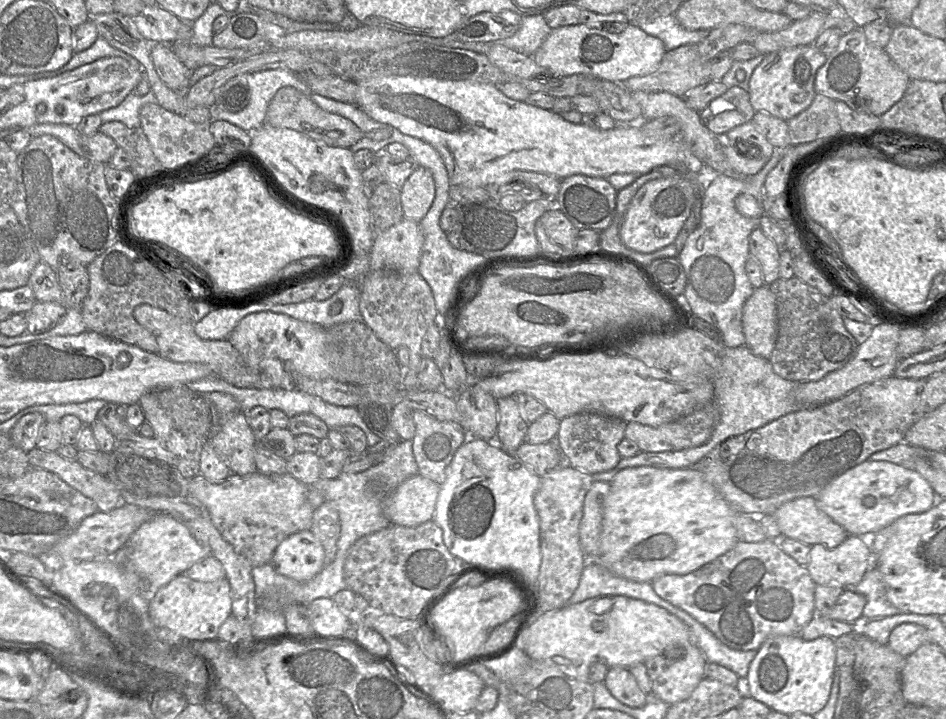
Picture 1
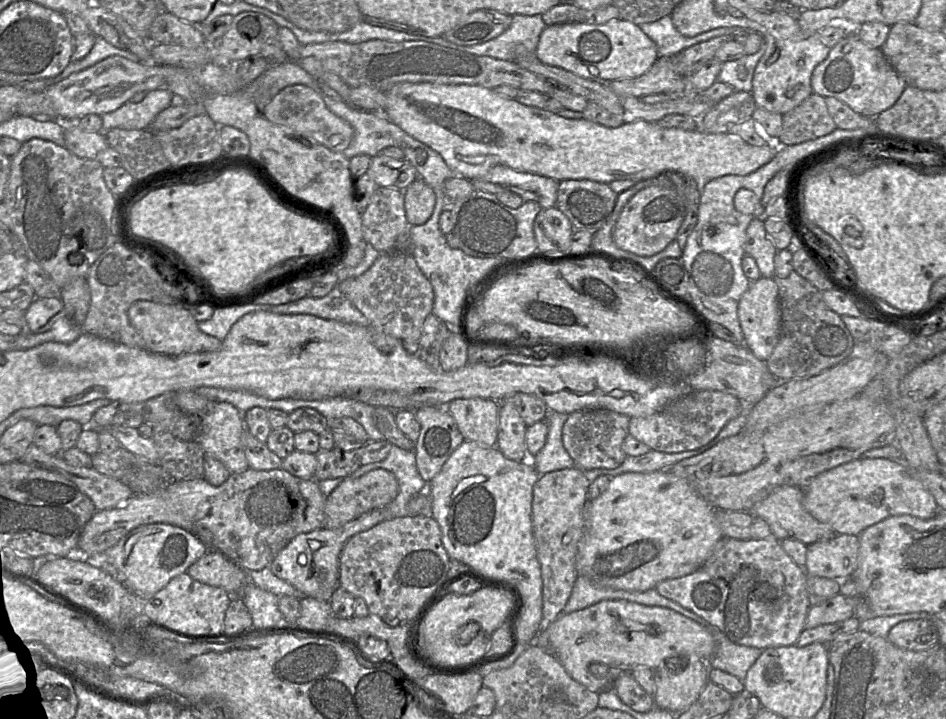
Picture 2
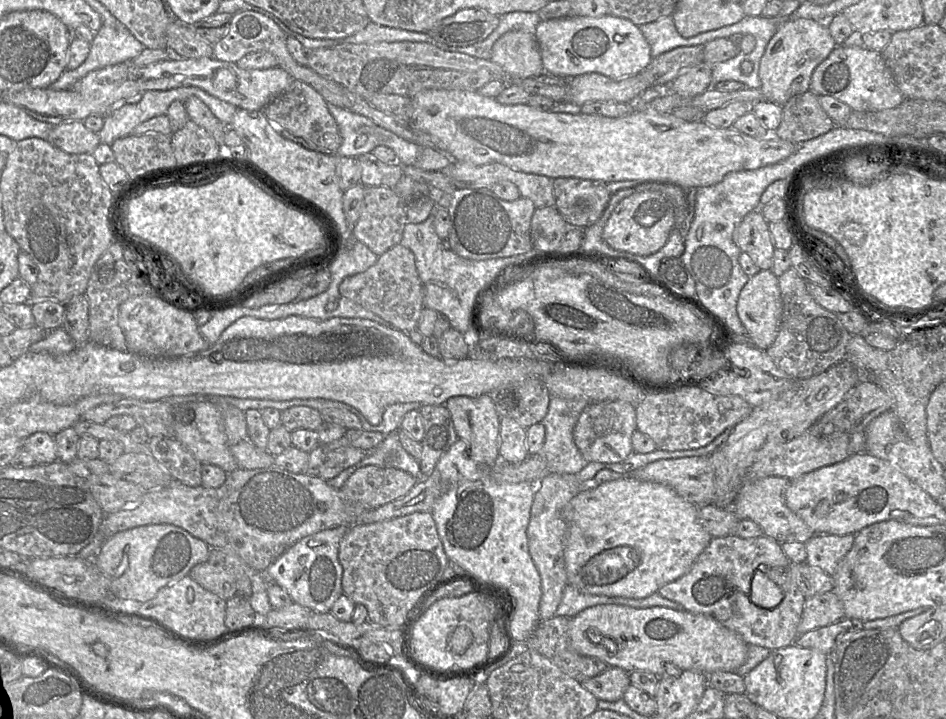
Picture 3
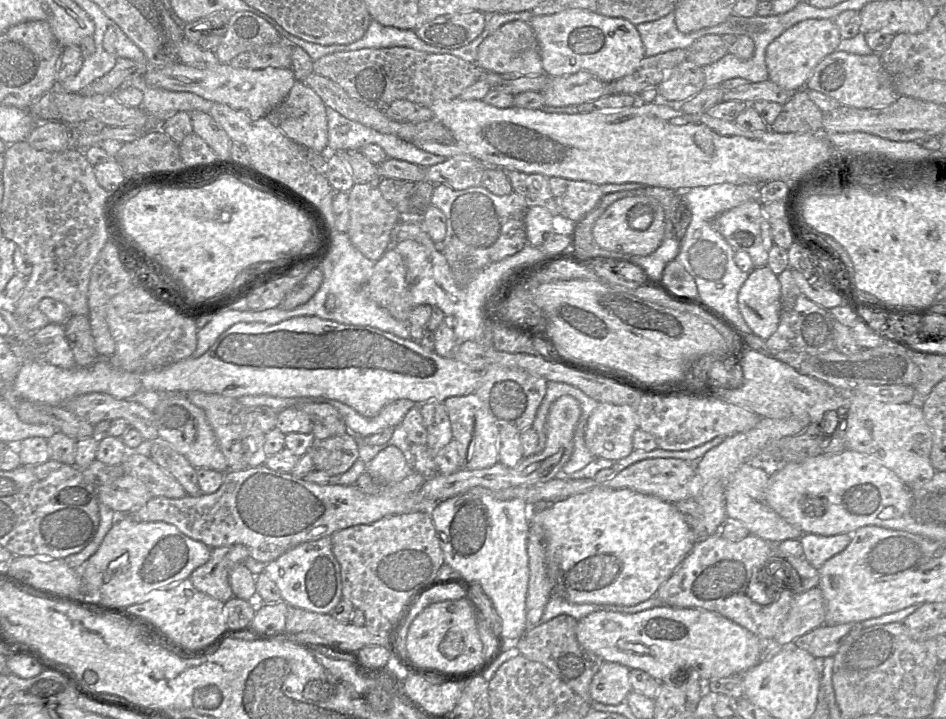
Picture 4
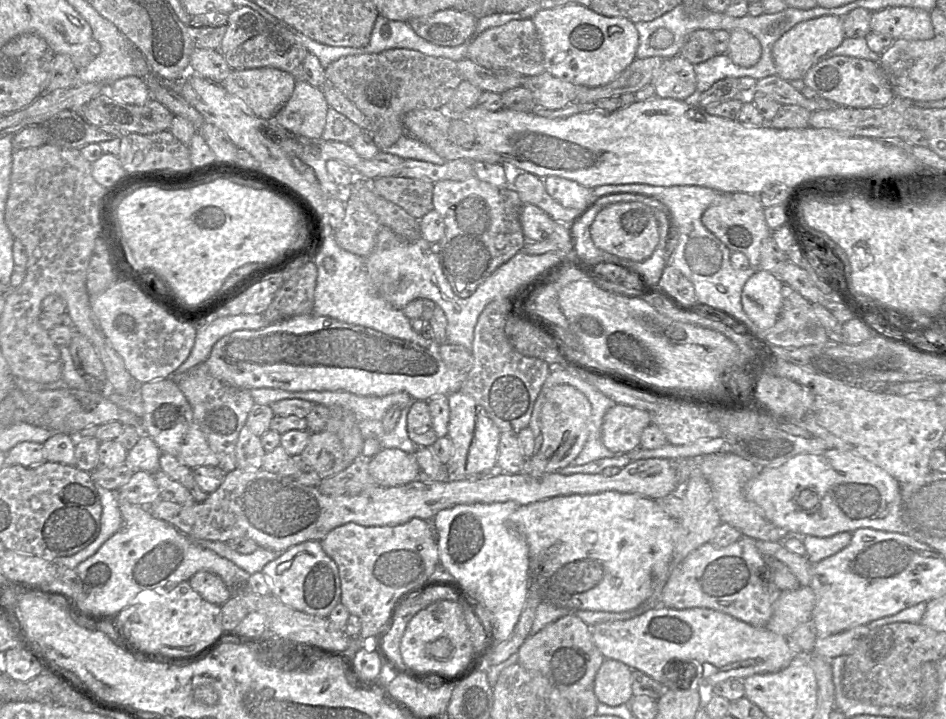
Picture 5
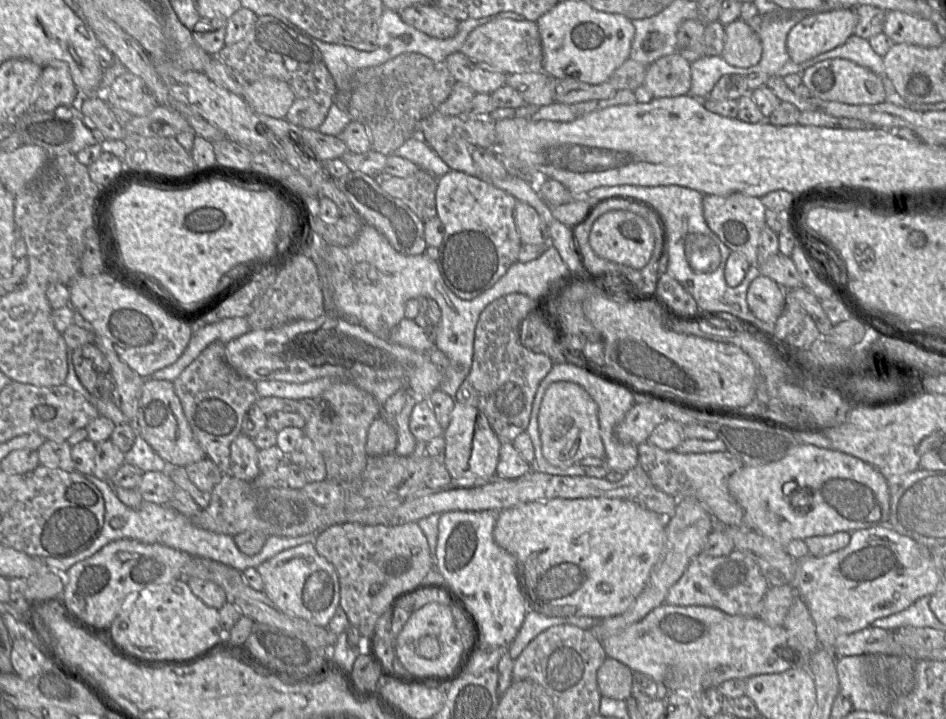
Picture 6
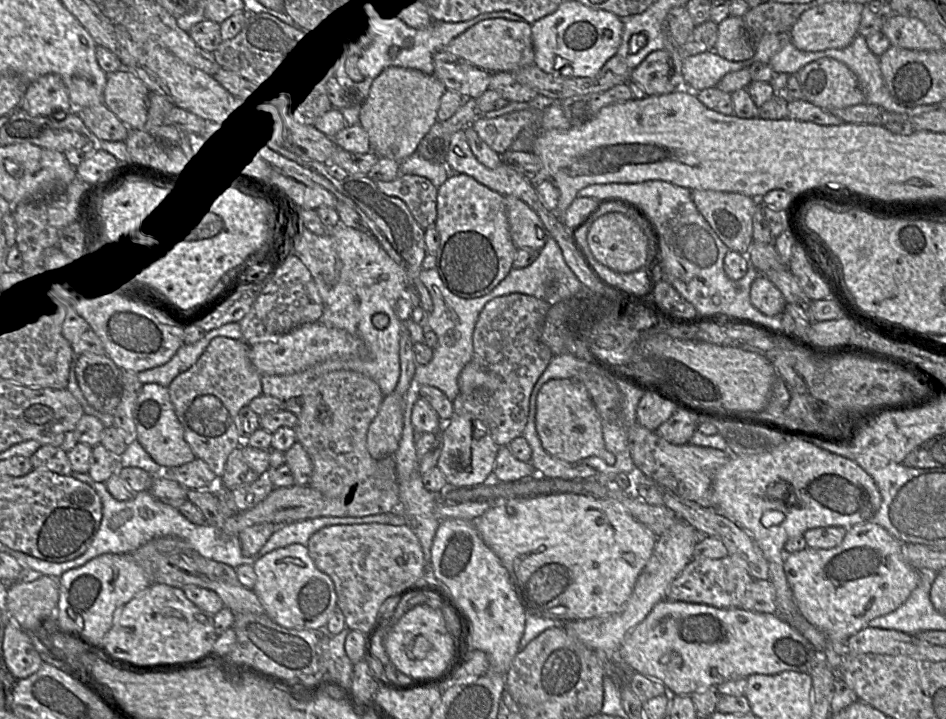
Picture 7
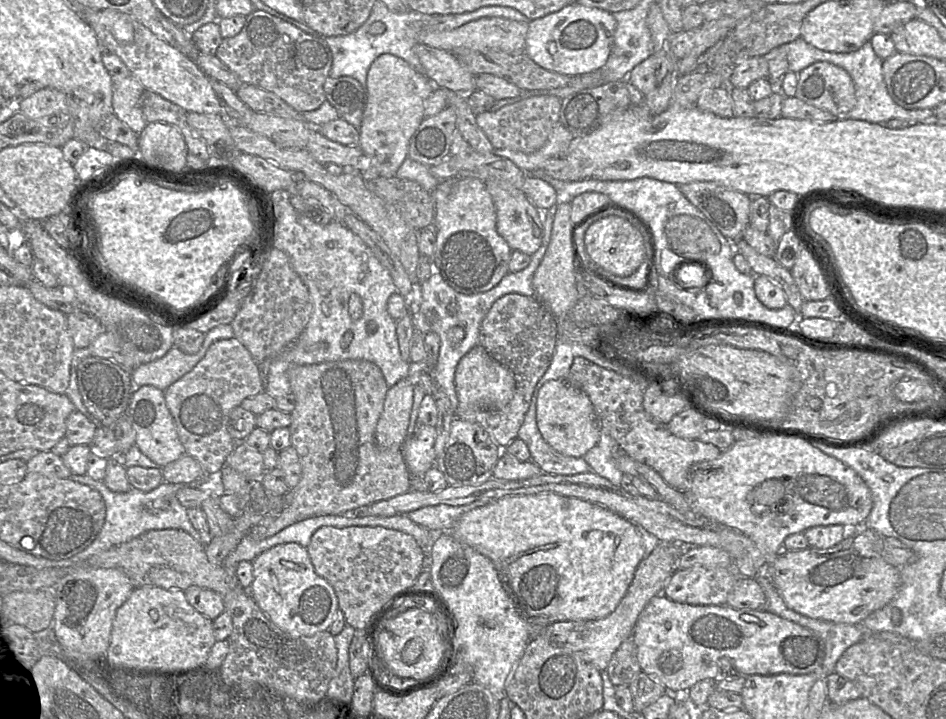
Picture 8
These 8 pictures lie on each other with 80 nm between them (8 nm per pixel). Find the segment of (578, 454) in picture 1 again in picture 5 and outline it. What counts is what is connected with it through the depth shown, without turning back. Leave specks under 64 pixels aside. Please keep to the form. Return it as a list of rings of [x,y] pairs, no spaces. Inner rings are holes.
[[[623,404],[611,407],[603,418],[601,439],[615,455],[623,455],[640,447],[642,431],[651,424],[648,411]]]

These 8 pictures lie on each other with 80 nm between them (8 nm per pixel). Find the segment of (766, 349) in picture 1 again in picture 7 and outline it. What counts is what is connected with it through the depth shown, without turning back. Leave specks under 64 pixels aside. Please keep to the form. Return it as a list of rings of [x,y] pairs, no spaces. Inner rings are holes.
[[[759,274],[752,282],[750,301],[766,316],[781,314],[786,306],[786,300],[781,291],[764,274]]]

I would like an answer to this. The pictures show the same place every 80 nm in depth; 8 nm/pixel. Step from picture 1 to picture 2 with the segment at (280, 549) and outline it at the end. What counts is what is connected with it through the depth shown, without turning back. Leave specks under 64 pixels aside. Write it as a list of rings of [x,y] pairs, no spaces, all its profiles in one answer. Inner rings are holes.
[[[380,507],[361,514],[336,529],[316,529],[301,533],[291,539],[270,564],[271,571],[278,578],[293,585],[303,596],[330,601],[339,585],[339,556],[345,542],[353,535],[369,530],[380,522],[391,519],[386,507]]]

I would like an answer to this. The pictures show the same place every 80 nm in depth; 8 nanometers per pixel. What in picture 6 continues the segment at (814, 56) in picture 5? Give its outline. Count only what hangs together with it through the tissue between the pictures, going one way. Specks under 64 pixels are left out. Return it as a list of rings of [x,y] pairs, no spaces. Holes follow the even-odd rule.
[[[854,8],[805,17],[788,33],[786,46],[790,59],[800,64],[842,45],[854,35],[857,21]]]

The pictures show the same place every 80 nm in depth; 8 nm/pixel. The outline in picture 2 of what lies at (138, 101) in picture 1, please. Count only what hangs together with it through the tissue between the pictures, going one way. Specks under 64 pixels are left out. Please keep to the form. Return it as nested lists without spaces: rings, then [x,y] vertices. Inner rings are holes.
[[[160,88],[149,91],[141,102],[126,102],[117,110],[102,115],[101,133],[107,133],[113,128],[149,129],[155,117],[171,106],[173,95],[167,88]]]

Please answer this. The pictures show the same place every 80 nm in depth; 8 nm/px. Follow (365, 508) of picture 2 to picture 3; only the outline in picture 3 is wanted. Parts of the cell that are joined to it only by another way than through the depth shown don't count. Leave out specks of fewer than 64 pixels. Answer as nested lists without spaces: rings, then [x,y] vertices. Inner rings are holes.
[[[378,466],[357,469],[339,489],[347,502],[375,509],[406,495],[418,482],[408,472]]]

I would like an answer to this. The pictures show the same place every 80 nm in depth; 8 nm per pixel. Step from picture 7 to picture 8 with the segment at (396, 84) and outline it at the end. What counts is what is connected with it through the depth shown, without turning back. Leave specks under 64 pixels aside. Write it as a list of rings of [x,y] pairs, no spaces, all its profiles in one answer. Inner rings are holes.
[[[382,54],[371,64],[366,82],[366,104],[359,128],[359,146],[375,160],[380,177],[395,177],[408,157],[410,139],[425,118],[424,105],[436,87],[403,59]]]

